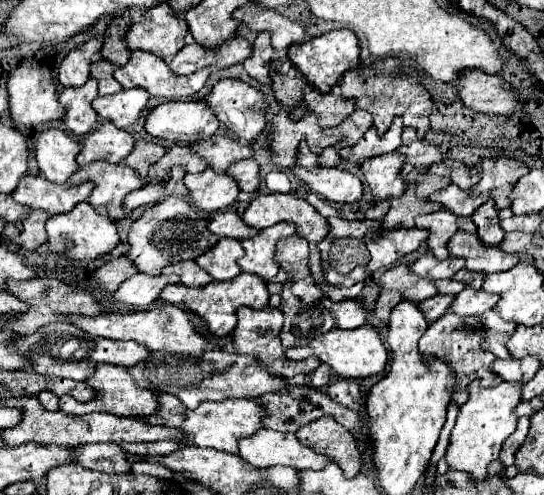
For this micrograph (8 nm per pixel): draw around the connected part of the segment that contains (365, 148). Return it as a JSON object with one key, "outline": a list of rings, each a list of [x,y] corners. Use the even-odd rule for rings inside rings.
{"outline":[[[395,119],[395,123],[391,123],[389,131],[385,131],[383,135],[379,135],[375,131],[375,127],[371,127],[357,145],[353,147],[343,147],[341,149],[341,157],[351,161],[351,163],[361,163],[369,157],[377,157],[377,155],[385,155],[385,153],[393,153],[397,151],[397,147],[401,145],[401,133],[403,133],[403,121]]]}

